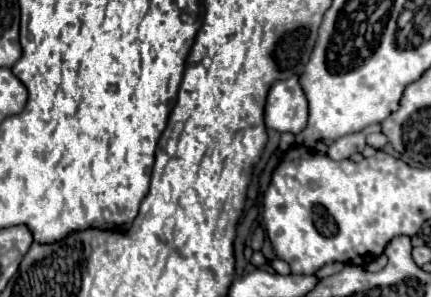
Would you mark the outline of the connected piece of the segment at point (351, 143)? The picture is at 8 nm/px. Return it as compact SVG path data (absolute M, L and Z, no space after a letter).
M357 132L335 140L335 144L329 146L327 156L331 156L333 160L343 160L355 152L363 152L363 148L365 148L365 132Z

